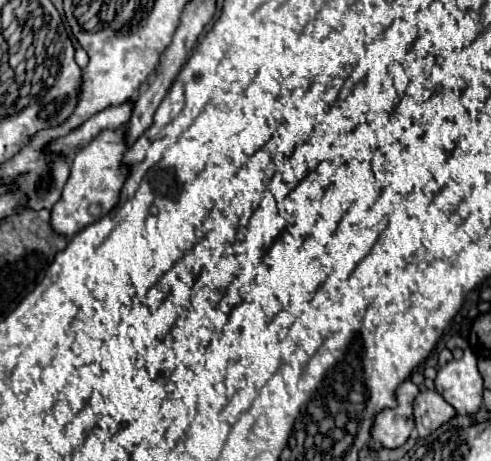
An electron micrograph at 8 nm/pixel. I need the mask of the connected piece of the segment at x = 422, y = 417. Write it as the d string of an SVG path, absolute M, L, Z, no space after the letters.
M423 391L415 399L415 425L421 439L447 423L453 415L455 409L437 391Z

